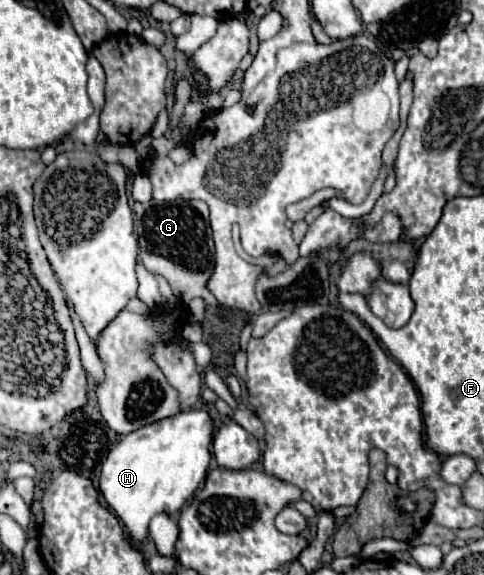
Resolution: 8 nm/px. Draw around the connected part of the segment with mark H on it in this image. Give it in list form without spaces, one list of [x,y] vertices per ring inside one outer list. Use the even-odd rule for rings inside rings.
[[[205,409],[181,411],[125,435],[107,455],[99,491],[127,527],[135,543],[143,541],[153,515],[177,513],[207,475],[211,461],[213,419]]]

